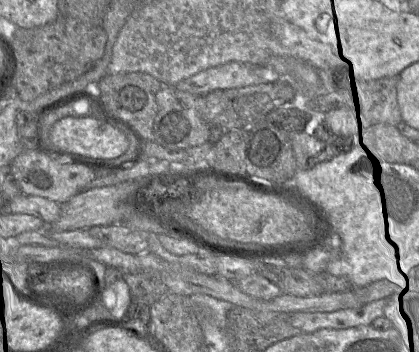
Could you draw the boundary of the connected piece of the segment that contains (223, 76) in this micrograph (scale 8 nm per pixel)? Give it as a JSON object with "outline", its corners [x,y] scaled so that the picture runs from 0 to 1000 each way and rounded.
{"outline":[[[549,176],[477,202],[425,233],[415,247],[473,276],[484,276],[520,253],[592,247],[637,239],[659,227],[668,224],[647,193]]]}

